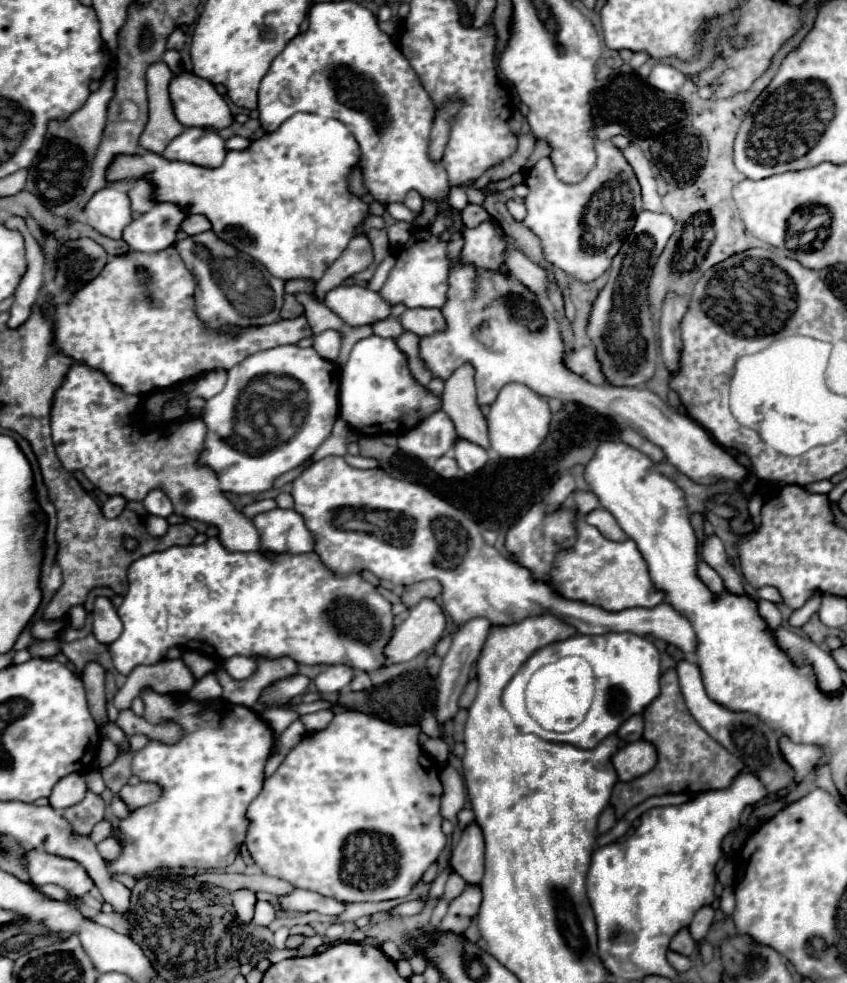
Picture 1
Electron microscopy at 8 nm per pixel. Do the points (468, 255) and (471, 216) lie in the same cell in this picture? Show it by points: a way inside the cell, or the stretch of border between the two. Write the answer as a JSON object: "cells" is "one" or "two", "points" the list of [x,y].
{"cells":"two","points":[[464,227],[476,228],[482,223],[491,222],[500,234],[500,237],[503,237],[507,242]]}

